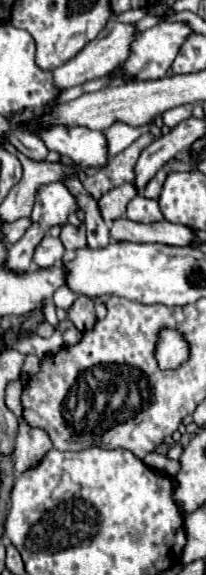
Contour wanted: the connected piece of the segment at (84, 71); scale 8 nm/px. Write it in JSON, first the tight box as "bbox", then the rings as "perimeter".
{"bbox":[52,16,134,90],"perimeter":[[[116,16],[108,18],[106,26],[100,30],[100,34],[92,42],[88,42],[72,60],[68,60],[66,64],[52,70],[54,86],[58,90],[68,90],[68,88],[84,84],[88,80],[98,80],[98,78],[108,76],[118,64],[122,64],[128,58],[128,44],[132,40],[134,40],[134,26],[132,24],[122,24],[116,20]]]}

